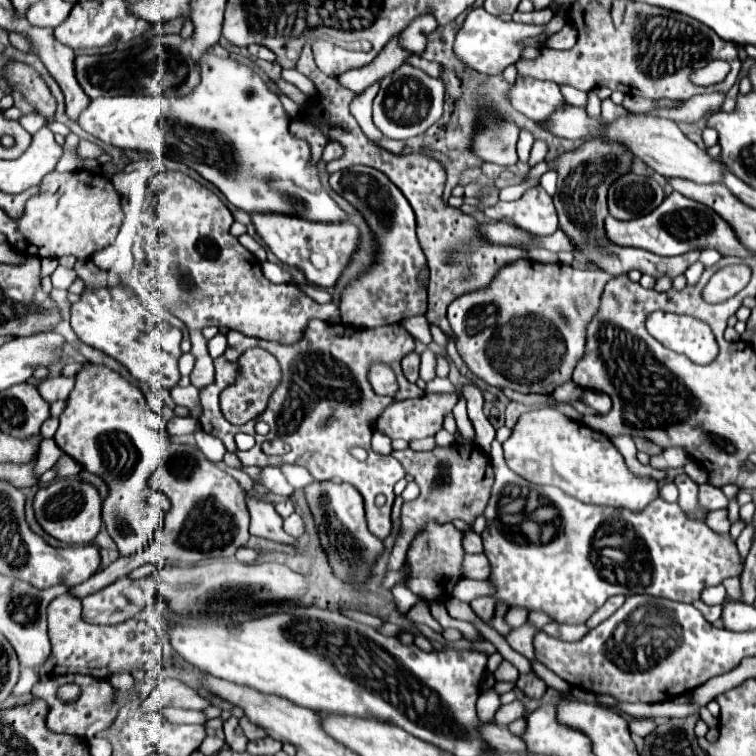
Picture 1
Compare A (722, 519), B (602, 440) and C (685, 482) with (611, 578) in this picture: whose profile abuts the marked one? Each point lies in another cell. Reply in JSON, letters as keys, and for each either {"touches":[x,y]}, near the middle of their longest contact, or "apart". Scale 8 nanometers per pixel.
{"A":{"touches":[712,528]},"B":{"touches":[565,492]},"C":{"touches":[688,513]}}

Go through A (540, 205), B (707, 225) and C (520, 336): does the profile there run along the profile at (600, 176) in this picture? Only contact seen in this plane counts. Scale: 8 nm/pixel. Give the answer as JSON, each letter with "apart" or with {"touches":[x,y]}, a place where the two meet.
{"A":{"touches":[556,212]},"B":{"touches":[642,248]},"C":{"touches":[602,270]}}

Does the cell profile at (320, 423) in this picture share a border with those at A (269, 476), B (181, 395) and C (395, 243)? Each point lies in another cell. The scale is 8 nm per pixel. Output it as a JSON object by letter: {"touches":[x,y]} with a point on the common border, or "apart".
{"A":{"touches":[269,465]},"B":{"touches":[200,404]},"C":{"touches":[368,328]}}

